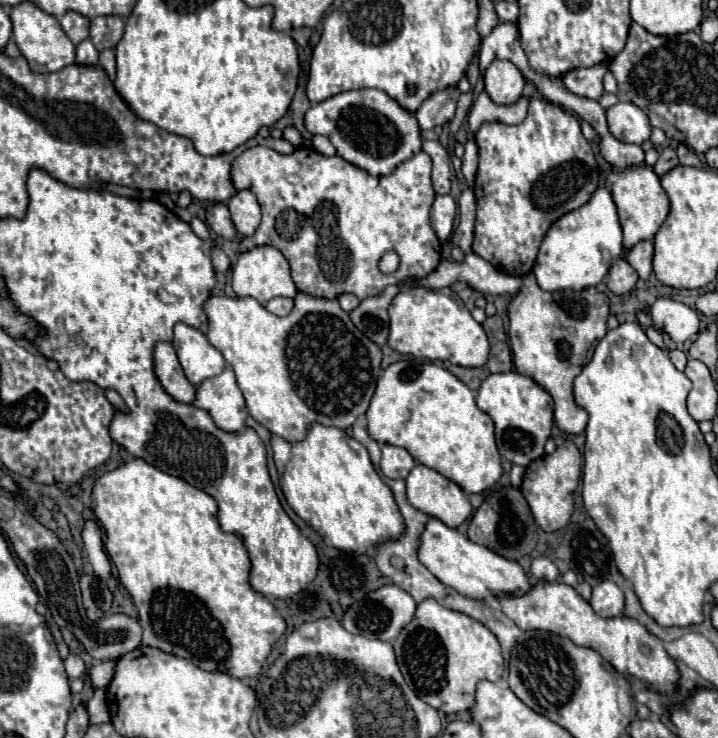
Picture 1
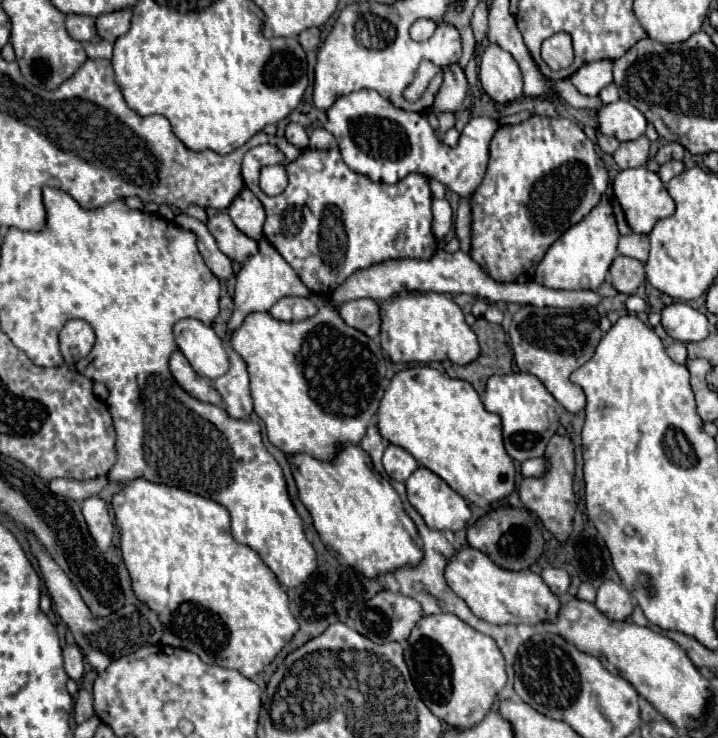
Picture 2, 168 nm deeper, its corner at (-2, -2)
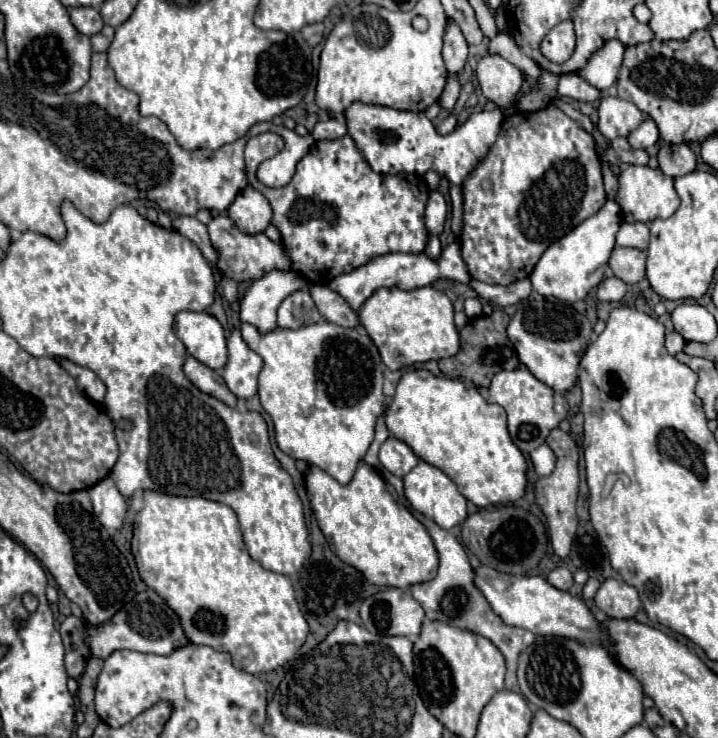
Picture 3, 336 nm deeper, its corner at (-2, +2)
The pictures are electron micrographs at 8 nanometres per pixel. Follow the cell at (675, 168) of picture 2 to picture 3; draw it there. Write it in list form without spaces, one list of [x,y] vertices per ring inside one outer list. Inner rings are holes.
[[[681,143],[681,145],[661,145],[657,159],[659,159],[659,169],[667,177],[687,175],[687,173],[695,171],[695,163],[697,163],[697,157],[689,149],[687,143]]]

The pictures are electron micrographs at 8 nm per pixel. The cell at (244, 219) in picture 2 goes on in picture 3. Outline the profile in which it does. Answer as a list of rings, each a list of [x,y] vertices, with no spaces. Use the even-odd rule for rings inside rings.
[[[247,185],[235,197],[235,201],[227,209],[227,213],[235,221],[235,225],[243,233],[249,233],[249,235],[263,233],[267,229],[267,225],[271,223],[271,205],[251,185]]]

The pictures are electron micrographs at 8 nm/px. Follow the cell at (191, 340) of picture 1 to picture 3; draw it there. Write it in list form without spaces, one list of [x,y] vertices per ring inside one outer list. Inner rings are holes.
[[[181,311],[175,317],[175,333],[189,355],[209,369],[223,369],[227,363],[227,343],[221,323],[209,313]]]

